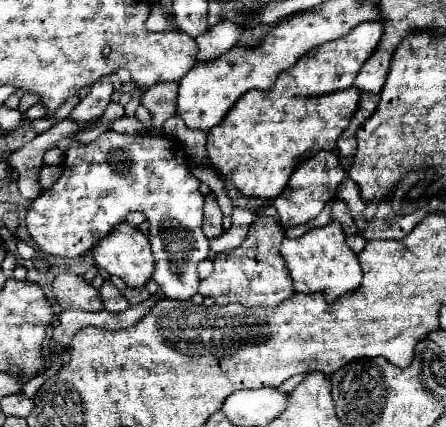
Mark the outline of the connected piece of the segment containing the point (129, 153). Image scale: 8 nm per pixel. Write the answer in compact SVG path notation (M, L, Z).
M107 130L101 134L101 146L97 142L81 144L73 142L67 150L61 177L53 184L53 188L43 190L43 194L31 202L25 224L31 238L37 246L53 256L61 258L79 258L87 254L101 238L109 236L117 224L123 222L129 212L143 212L149 222L149 242L153 248L153 256L157 262L157 270L153 280L161 286L161 292L173 300L191 300L199 288L197 264L209 254L209 240L201 230L203 224L203 202L205 198L199 192L199 180L191 174L185 148L171 138L153 136L153 134L119 134Z

